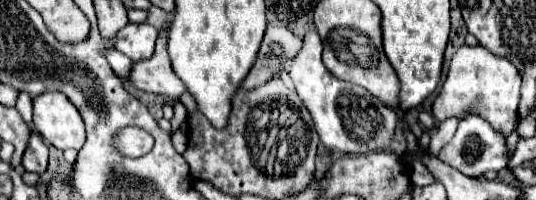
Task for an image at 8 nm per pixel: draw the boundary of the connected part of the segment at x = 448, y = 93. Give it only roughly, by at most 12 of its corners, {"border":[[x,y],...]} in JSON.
{"border":[[480,44],[450,60],[432,114],[476,114],[508,136],[520,72]]}

